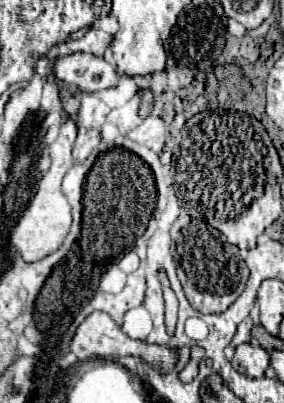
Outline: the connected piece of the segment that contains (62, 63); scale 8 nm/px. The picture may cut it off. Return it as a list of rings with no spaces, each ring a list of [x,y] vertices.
[[[87,53],[59,57],[55,61],[55,75],[81,91],[103,91],[119,85],[117,71],[105,59]]]

